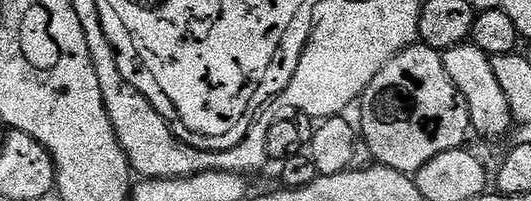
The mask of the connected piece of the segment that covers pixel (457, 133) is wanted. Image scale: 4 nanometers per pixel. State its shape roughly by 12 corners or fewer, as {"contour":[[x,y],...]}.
{"contour":[[420,42],[359,101],[374,161],[416,174],[471,136],[467,98]]}

